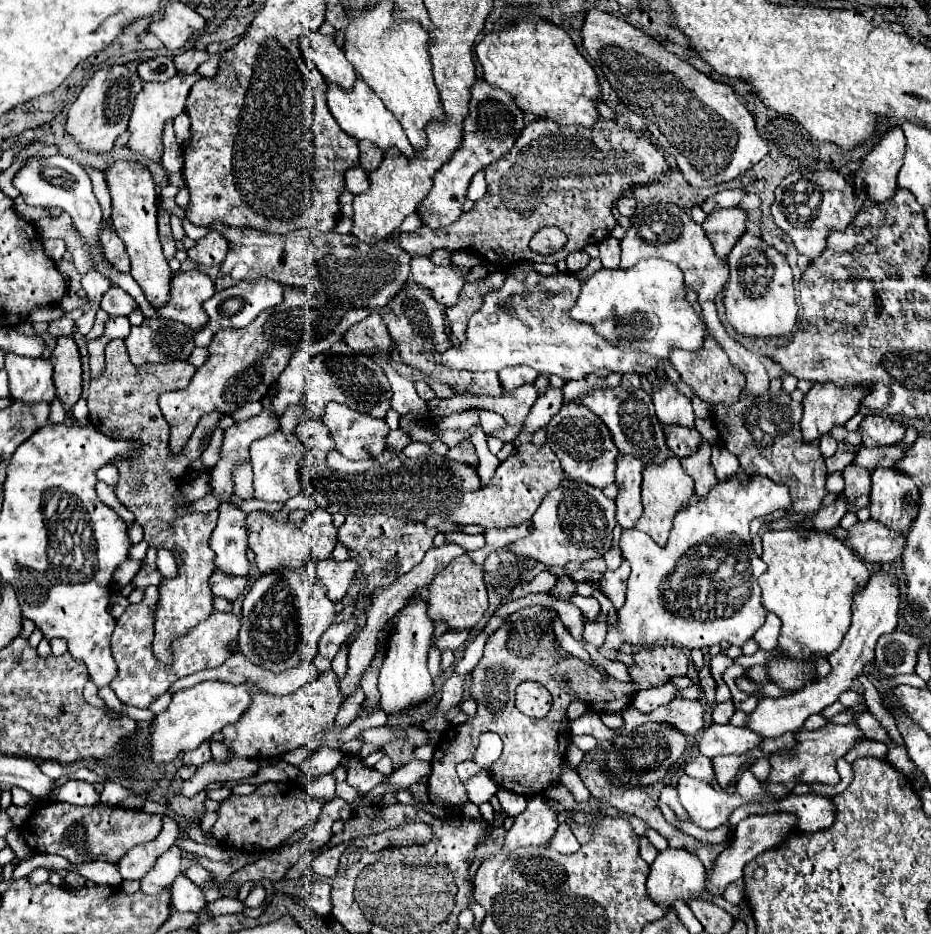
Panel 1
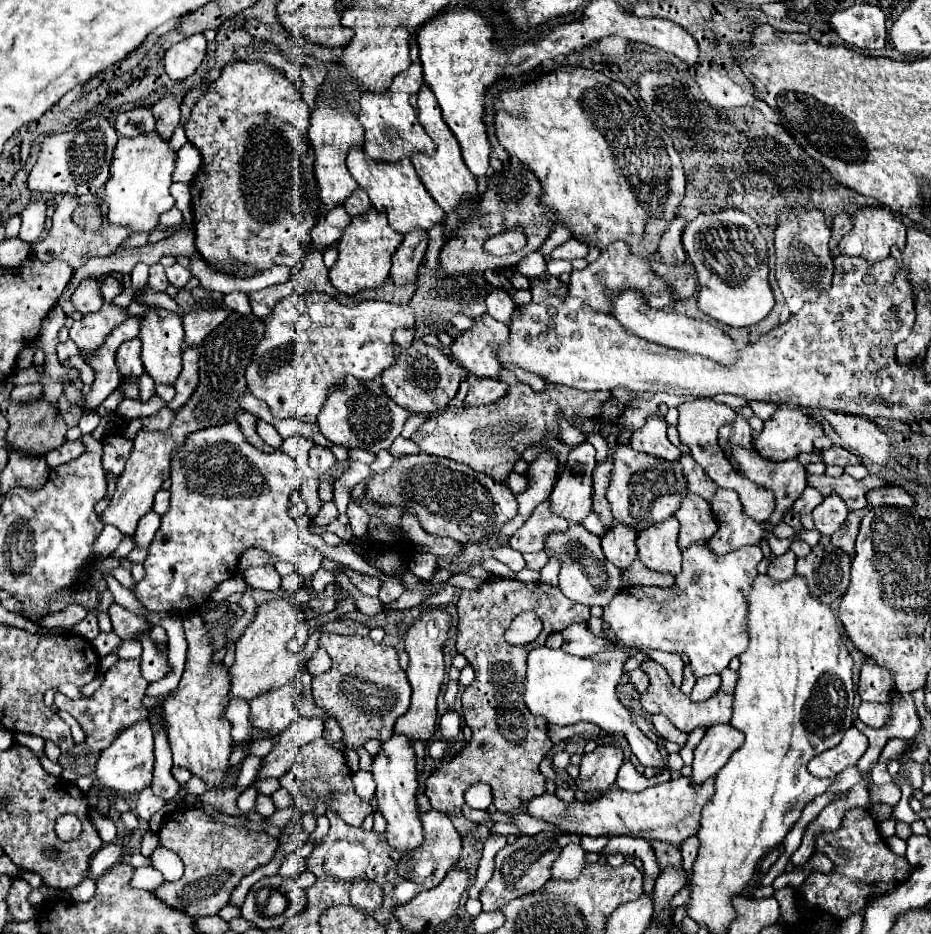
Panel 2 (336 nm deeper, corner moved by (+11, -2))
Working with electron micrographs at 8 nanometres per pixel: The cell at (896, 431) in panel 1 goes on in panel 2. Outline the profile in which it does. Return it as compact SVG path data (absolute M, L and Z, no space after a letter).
M830 447L826 451L820 451L824 465L838 465L838 467L846 467L846 465L856 465L860 463L860 459L856 455L852 455L850 451L842 449L842 447Z

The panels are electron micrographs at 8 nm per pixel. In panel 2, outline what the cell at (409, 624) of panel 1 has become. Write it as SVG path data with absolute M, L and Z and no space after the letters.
M392 735L386 743L382 743L380 753L374 757L372 775L376 781L376 799L378 811L386 819L386 841L394 851L412 851L422 847L424 843L424 827L420 823L420 811L416 803L416 755L412 743L402 735Z

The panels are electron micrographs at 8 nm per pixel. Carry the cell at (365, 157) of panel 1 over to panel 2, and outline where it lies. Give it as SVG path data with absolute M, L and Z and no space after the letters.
M356 189L352 193L352 197L344 203L344 209L346 209L346 213L350 217L360 217L360 215L364 215L364 213L368 213L372 209L372 203L370 203L364 189Z

